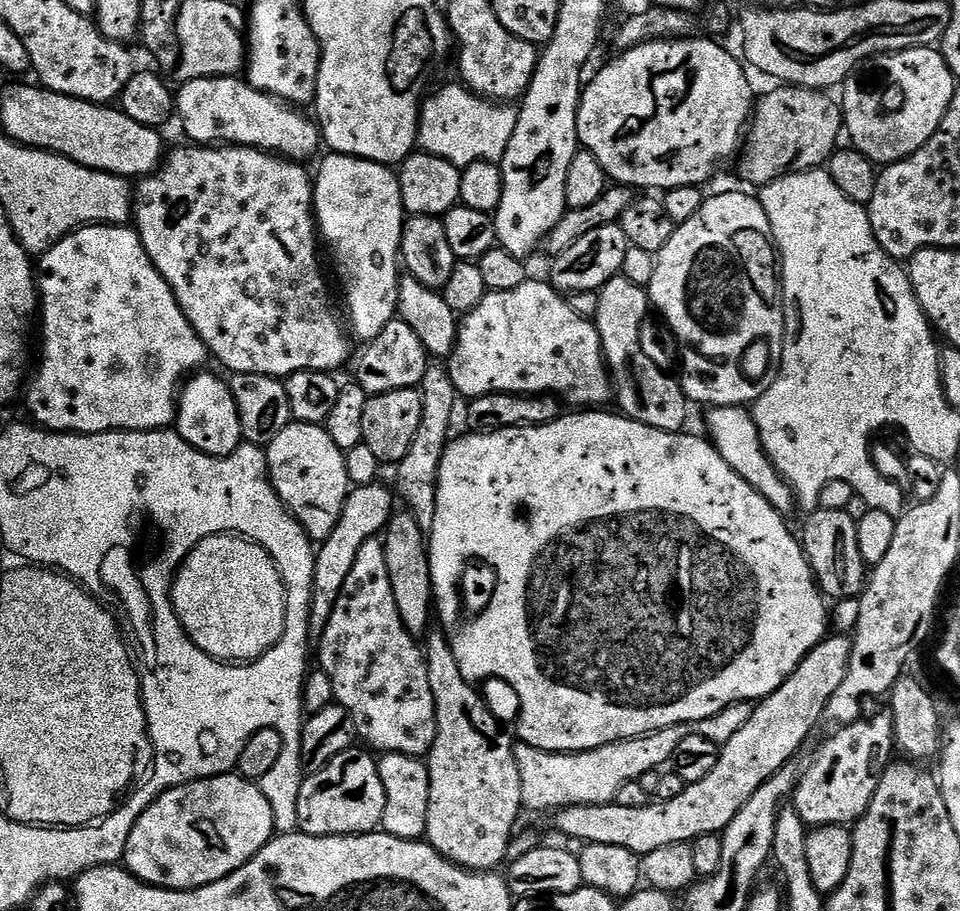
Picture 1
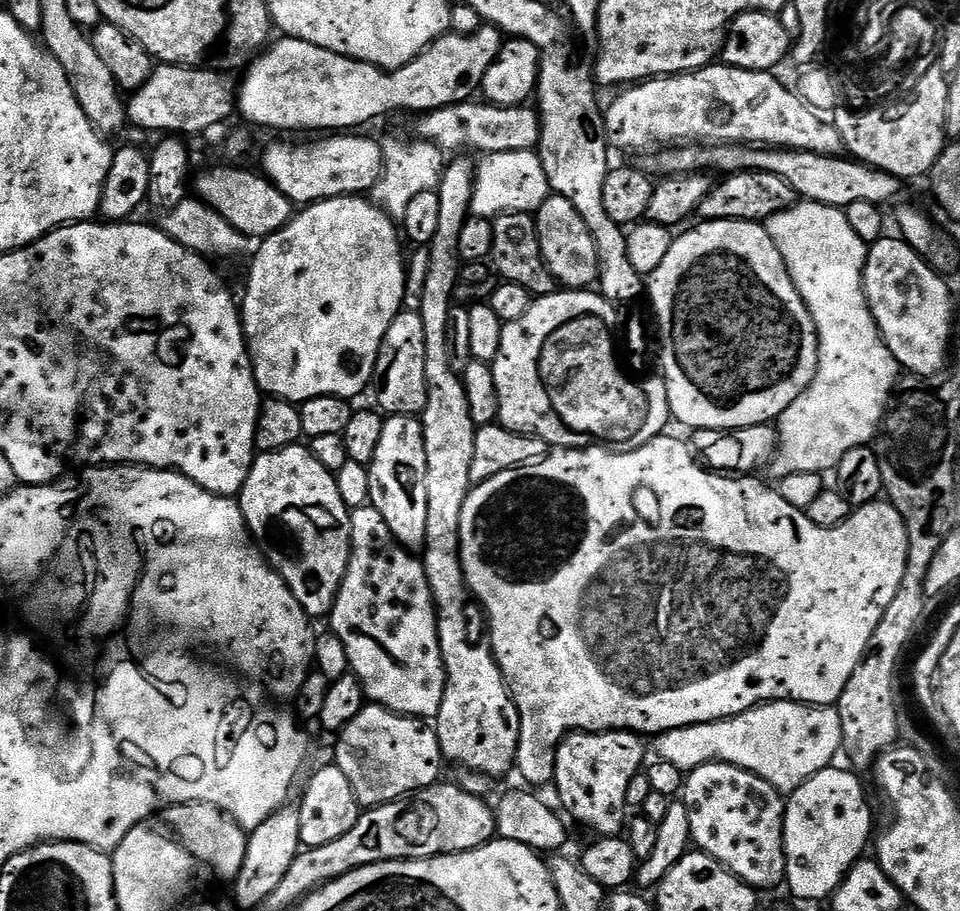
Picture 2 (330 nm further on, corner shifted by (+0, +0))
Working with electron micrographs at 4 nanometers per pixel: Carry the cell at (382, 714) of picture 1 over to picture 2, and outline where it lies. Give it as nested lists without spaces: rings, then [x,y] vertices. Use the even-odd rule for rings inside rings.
[[[365,506],[351,509],[350,526],[352,549],[344,581],[330,613],[330,631],[342,638],[351,675],[358,678],[365,701],[379,704],[386,710],[397,712],[399,716],[415,716],[425,722],[435,721],[442,706],[446,674],[438,642],[436,607],[430,582],[426,582],[423,559],[417,558],[396,541],[394,534],[390,534],[390,526],[386,526],[386,518],[382,518],[376,508]]]

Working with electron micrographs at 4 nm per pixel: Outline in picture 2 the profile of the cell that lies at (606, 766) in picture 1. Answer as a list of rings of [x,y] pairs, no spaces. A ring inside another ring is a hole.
[[[774,700],[725,720],[661,732],[654,744],[659,759],[678,766],[685,774],[703,764],[729,764],[758,774],[758,778],[770,782],[781,794],[791,794],[814,774],[829,767],[836,755],[841,755],[842,718],[835,706]]]

